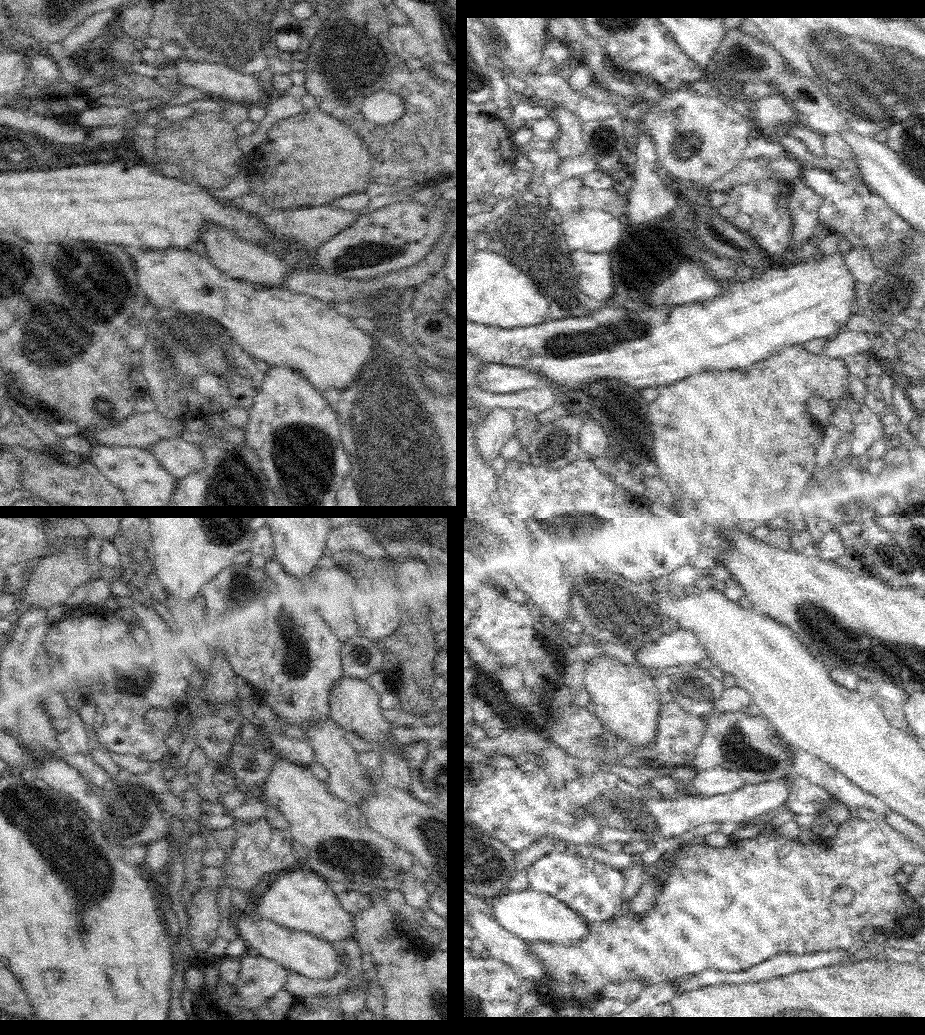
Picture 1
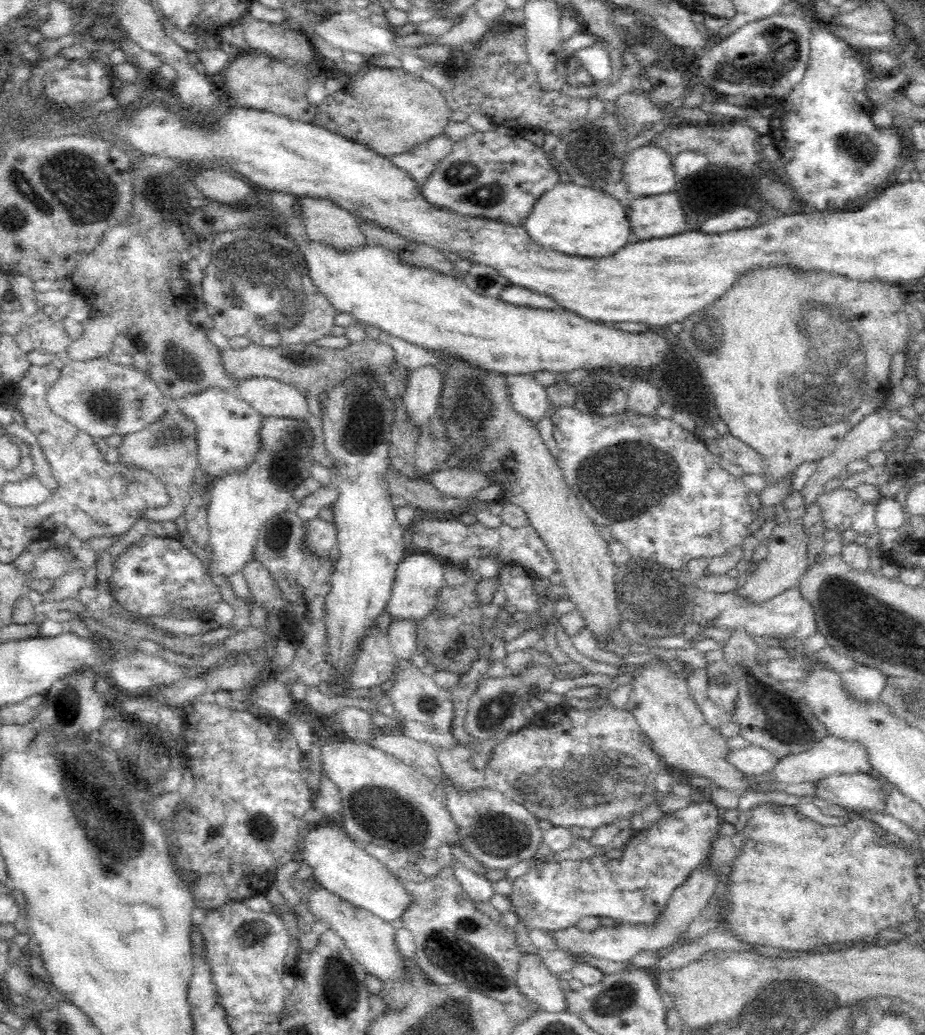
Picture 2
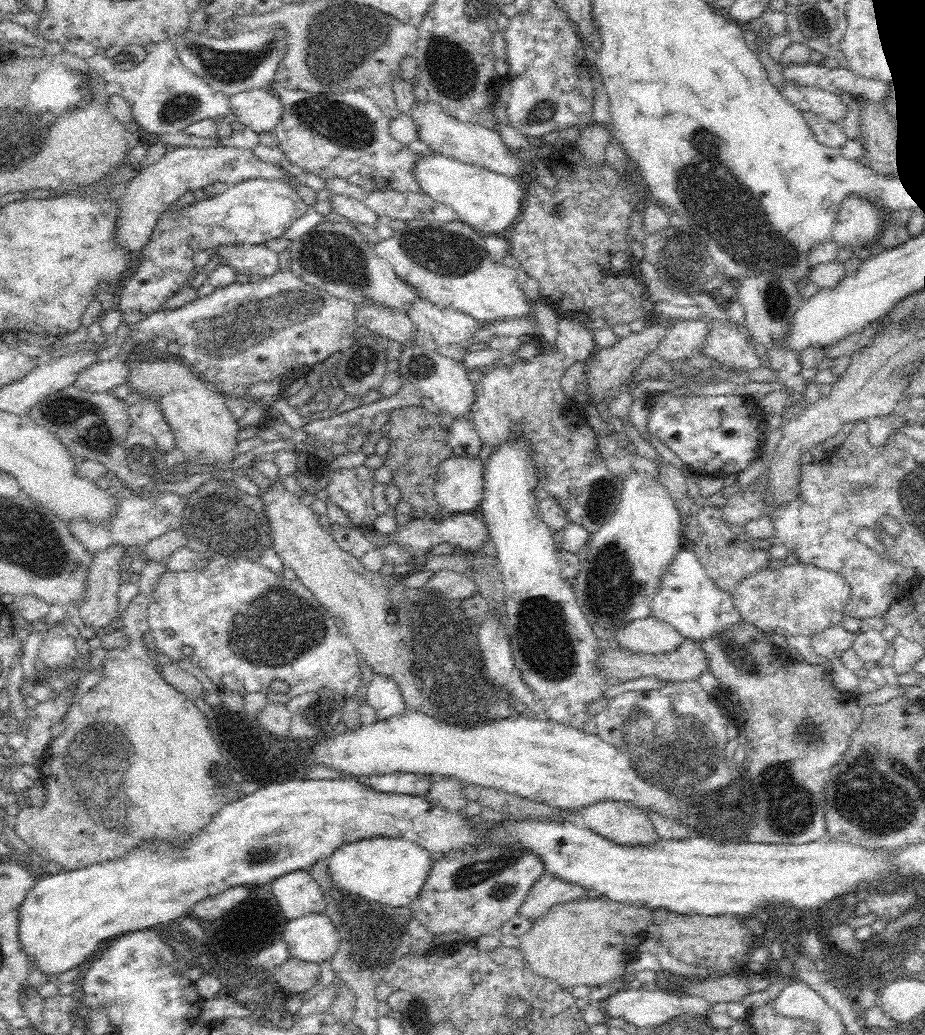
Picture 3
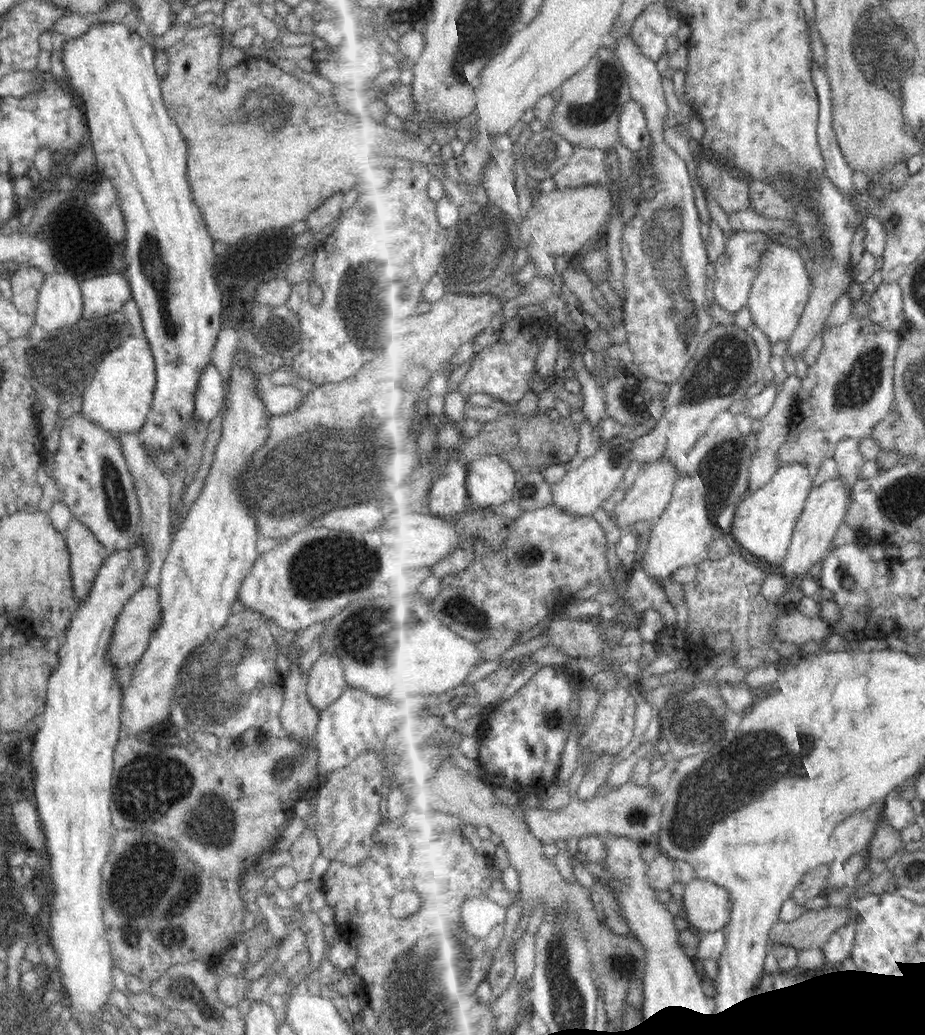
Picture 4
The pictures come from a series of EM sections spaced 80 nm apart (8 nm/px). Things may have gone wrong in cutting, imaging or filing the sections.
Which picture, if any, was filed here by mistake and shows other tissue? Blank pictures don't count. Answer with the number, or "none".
none

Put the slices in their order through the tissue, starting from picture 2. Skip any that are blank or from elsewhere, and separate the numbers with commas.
2, 3, 4, 1

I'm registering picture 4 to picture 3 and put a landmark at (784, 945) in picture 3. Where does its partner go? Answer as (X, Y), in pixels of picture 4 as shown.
(7, 773)

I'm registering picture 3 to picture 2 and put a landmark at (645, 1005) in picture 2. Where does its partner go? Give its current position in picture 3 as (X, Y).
(146, 115)

